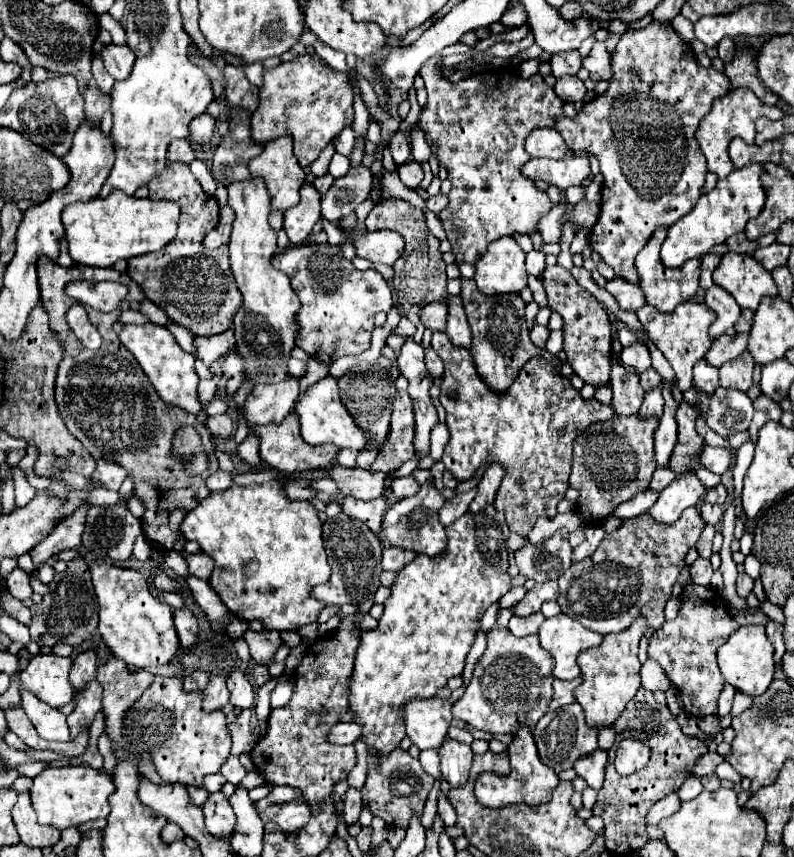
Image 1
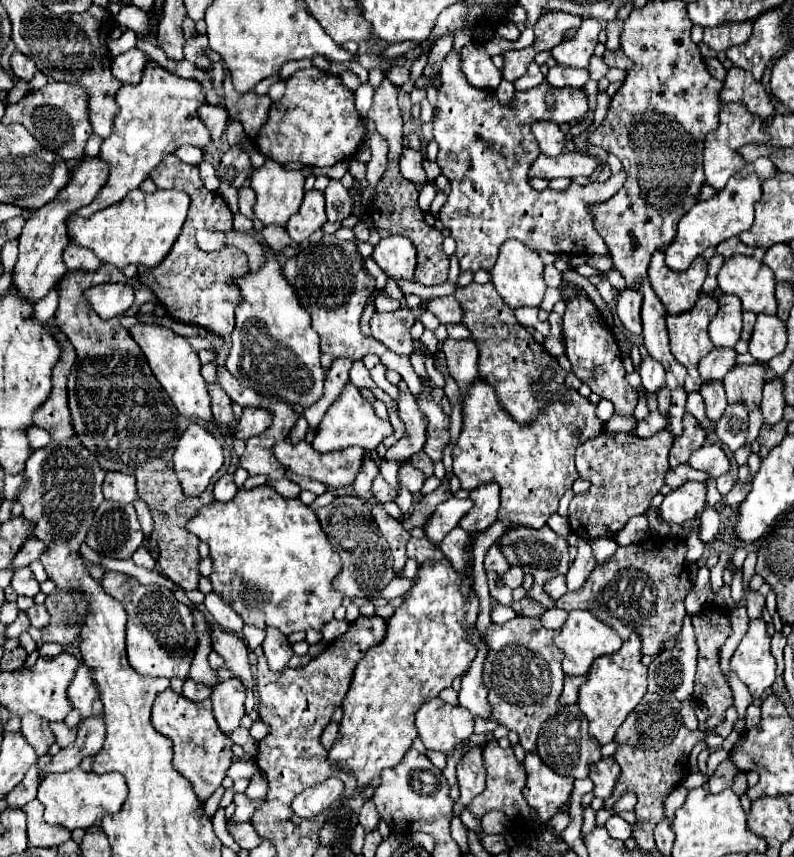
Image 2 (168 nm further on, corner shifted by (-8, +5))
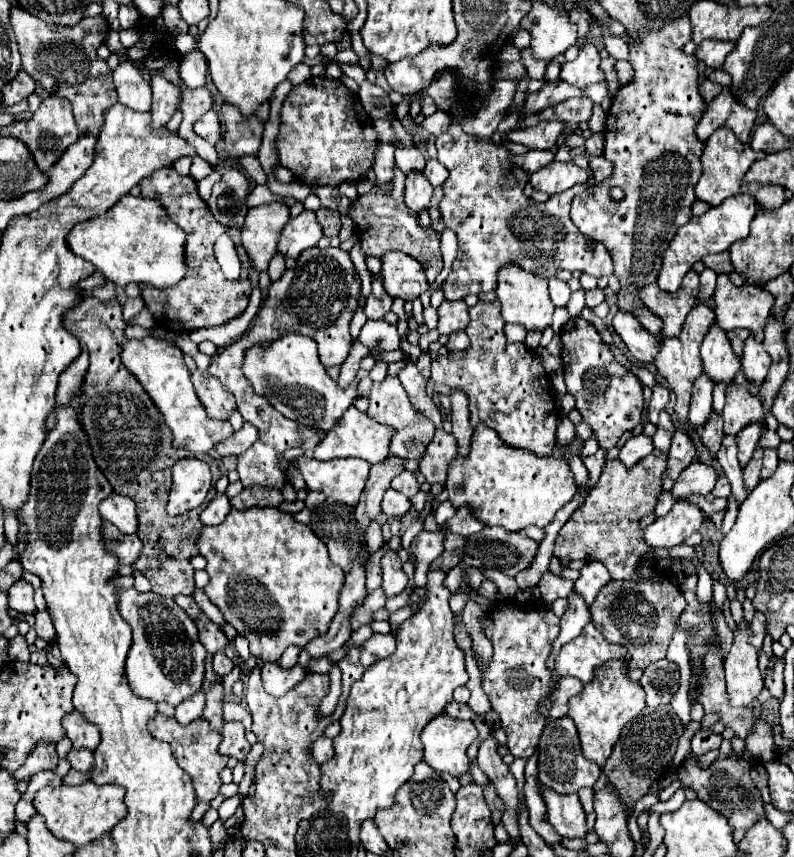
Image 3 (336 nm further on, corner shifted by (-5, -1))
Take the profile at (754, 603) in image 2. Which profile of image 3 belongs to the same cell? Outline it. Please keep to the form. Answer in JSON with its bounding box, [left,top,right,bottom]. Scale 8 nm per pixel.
[748,612,766,652]

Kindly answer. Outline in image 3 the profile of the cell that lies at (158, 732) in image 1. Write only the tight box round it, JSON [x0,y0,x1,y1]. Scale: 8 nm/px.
[150,714,228,822]

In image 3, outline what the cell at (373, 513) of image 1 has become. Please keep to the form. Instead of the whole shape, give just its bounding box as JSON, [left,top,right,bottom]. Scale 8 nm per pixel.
[382,552,408,598]

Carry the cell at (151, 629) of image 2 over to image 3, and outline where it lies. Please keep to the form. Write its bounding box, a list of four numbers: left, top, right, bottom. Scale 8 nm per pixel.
[118,588,208,708]

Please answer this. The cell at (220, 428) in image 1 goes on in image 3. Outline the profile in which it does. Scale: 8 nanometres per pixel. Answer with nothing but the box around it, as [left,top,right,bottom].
[192,370,236,420]

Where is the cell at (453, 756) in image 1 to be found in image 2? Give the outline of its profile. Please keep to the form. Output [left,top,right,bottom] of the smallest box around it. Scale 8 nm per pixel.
[453,746,485,816]

